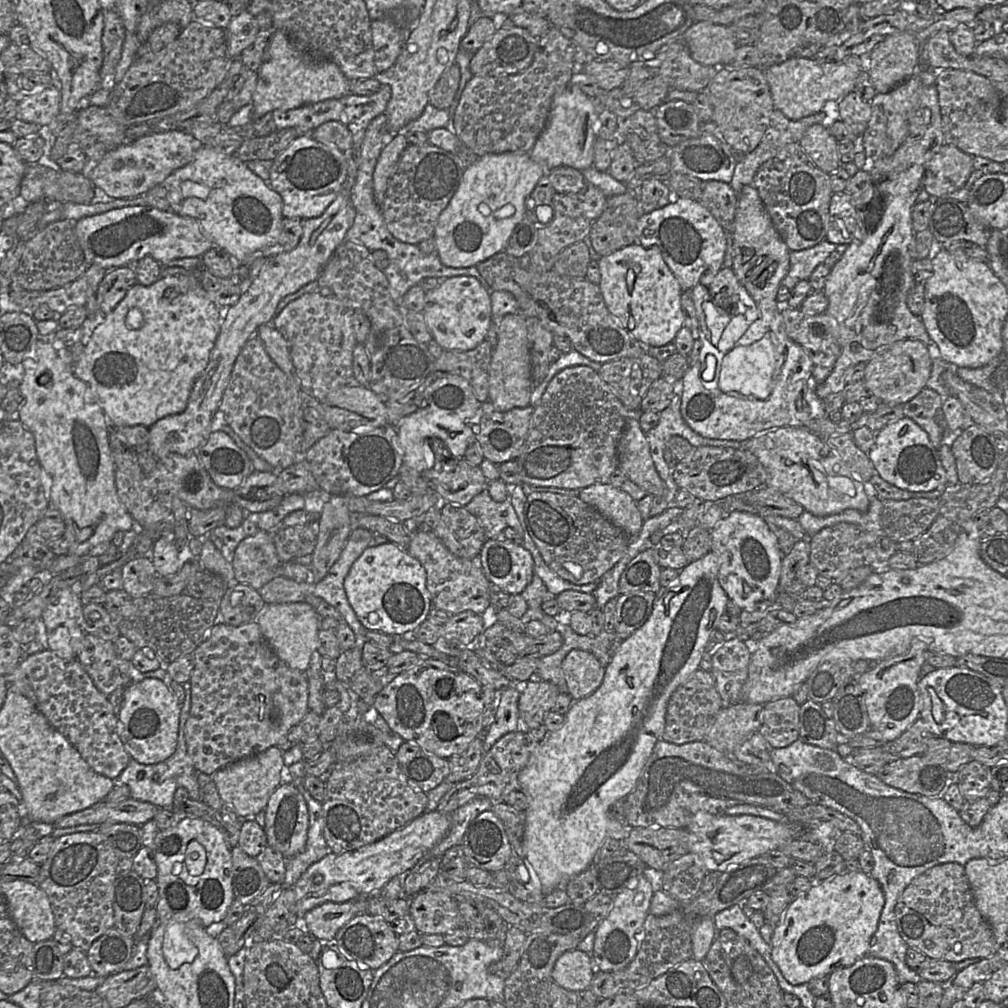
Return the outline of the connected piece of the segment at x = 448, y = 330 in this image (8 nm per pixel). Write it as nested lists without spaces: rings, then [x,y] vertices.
[[[453,276],[445,278],[433,290],[427,291],[426,306],[422,311],[426,324],[438,344],[449,351],[469,351],[482,343],[491,326],[491,295],[474,276]]]

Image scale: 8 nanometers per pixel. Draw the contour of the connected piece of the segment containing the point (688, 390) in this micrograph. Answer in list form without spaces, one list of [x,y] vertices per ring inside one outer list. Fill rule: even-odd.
[[[751,184],[745,185],[738,195],[732,237],[732,269],[755,301],[760,318],[748,327],[736,346],[726,354],[706,338],[698,360],[690,363],[681,379],[681,414],[685,422],[704,437],[740,442],[772,428],[808,428],[812,412],[807,391],[813,376],[813,362],[807,351],[787,336],[782,306],[777,301],[778,289],[789,269],[790,250]],[[708,354],[717,359],[716,375],[710,381],[701,377]]]

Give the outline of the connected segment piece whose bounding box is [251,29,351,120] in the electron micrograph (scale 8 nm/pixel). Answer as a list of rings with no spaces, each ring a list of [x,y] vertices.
[[[273,29],[273,38],[270,46],[270,59],[263,62],[258,73],[256,90],[252,95],[252,118],[258,120],[268,112],[274,110],[288,111],[302,106],[321,102],[327,99],[338,99],[351,91],[351,81],[345,77],[340,68],[326,59],[312,59],[290,40],[288,35],[280,29]]]

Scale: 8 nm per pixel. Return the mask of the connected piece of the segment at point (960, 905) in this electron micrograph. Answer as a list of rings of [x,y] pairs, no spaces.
[[[959,863],[935,865],[914,878],[897,900],[895,917],[907,945],[929,958],[957,963],[996,954],[992,927],[978,911],[965,868]]]

